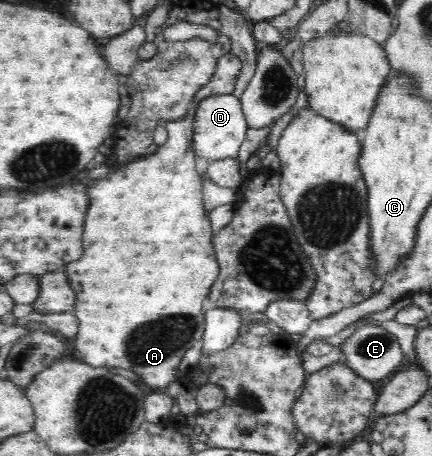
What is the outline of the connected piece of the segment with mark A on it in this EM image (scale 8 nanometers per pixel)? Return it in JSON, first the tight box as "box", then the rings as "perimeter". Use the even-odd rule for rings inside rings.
{"box":[65,54,242,388],"perimeter":[[[234,54],[218,58],[210,81],[196,93],[189,113],[165,128],[168,141],[156,153],[132,158],[126,165],[110,171],[88,189],[90,207],[82,233],[82,257],[69,261],[65,267],[67,280],[76,291],[72,312],[77,317],[77,328],[71,337],[73,354],[90,366],[114,367],[120,372],[141,379],[152,388],[168,387],[176,381],[176,373],[184,353],[192,347],[200,349],[203,341],[204,314],[202,301],[208,295],[212,281],[219,274],[215,249],[210,243],[211,222],[204,201],[198,164],[193,151],[193,109],[201,98],[212,94],[233,93],[242,69],[242,61]],[[134,331],[142,331],[134,337]]]}

